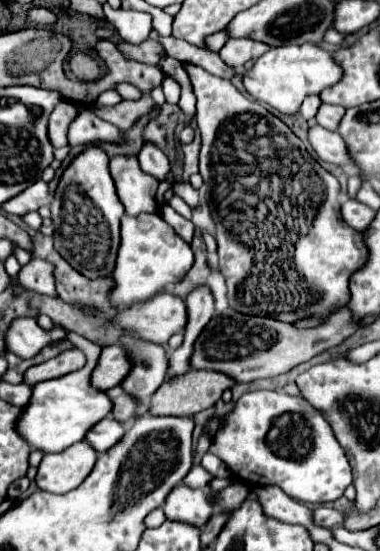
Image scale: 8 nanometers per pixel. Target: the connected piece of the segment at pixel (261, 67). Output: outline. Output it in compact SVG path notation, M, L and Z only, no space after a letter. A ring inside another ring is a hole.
M301 44L271 48L253 64L251 70L245 72L243 84L255 100L267 102L271 108L283 114L299 114L305 96L319 94L321 90L337 84L341 76L341 66L333 60L331 52L325 52L317 44Z

